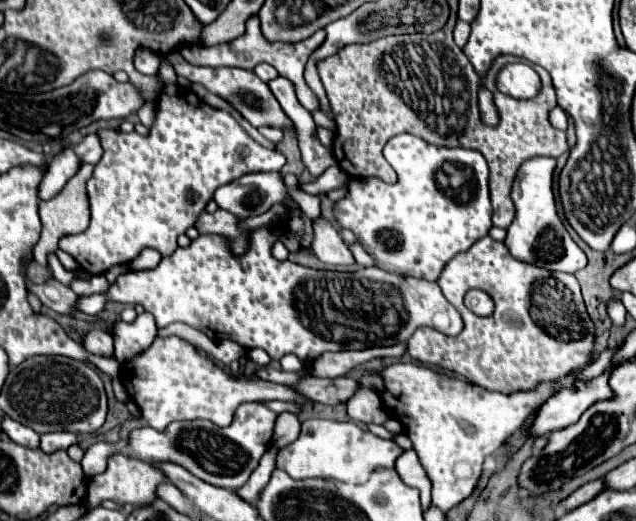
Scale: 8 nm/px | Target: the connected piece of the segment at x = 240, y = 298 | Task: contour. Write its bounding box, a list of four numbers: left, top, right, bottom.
[77,226,463,366]

